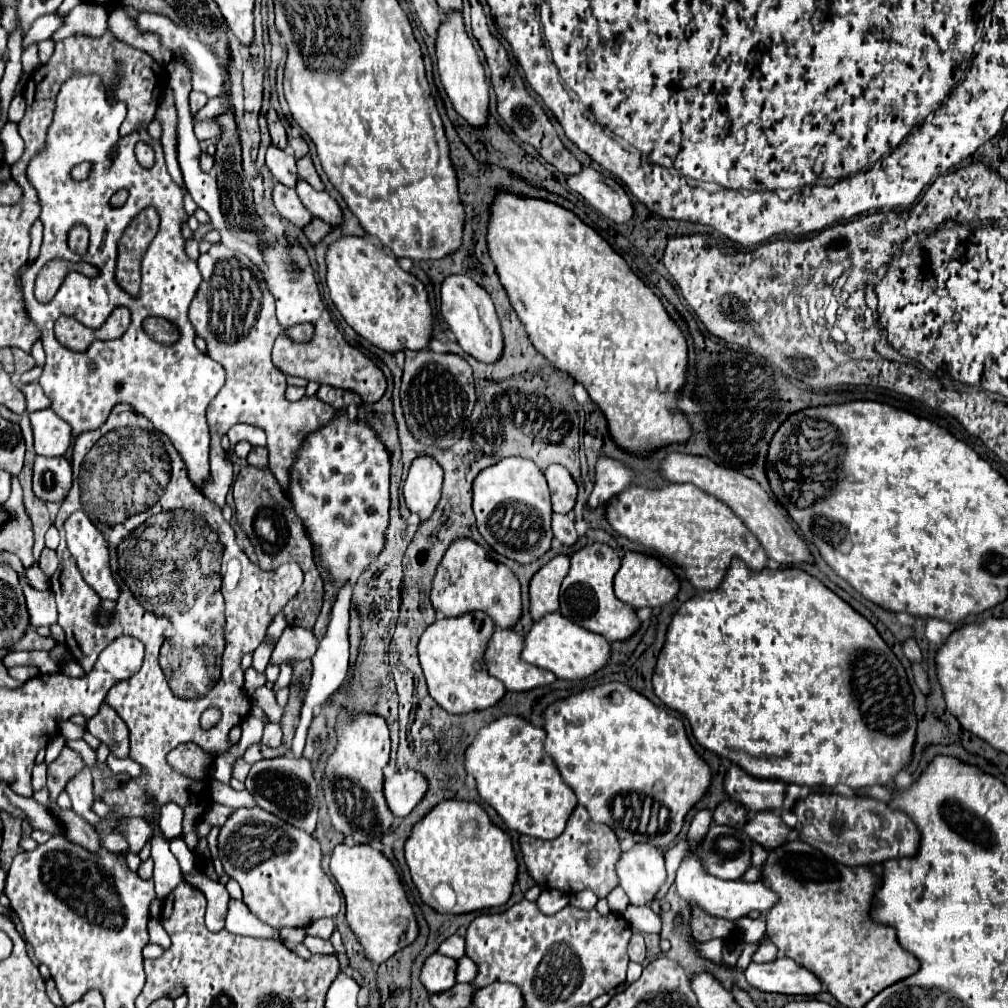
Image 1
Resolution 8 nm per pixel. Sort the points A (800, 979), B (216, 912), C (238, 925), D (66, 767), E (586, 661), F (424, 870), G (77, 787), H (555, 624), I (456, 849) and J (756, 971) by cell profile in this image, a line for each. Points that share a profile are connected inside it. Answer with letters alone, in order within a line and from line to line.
A J
B
C
D
E H
F I
G

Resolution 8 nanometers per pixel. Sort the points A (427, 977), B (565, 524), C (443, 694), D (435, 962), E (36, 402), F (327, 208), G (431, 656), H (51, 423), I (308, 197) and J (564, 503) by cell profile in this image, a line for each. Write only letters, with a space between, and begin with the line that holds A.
A D
B
C G
E
F I
H
J

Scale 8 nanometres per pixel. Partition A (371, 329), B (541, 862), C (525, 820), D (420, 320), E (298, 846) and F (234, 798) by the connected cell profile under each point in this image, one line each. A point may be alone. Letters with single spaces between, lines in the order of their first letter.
A D
B
C
E
F

